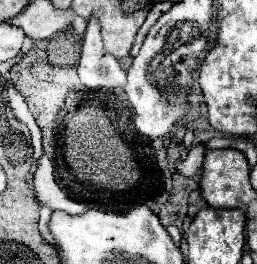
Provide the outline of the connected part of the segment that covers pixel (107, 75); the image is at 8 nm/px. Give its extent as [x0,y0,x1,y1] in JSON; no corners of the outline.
[75,16,125,90]

